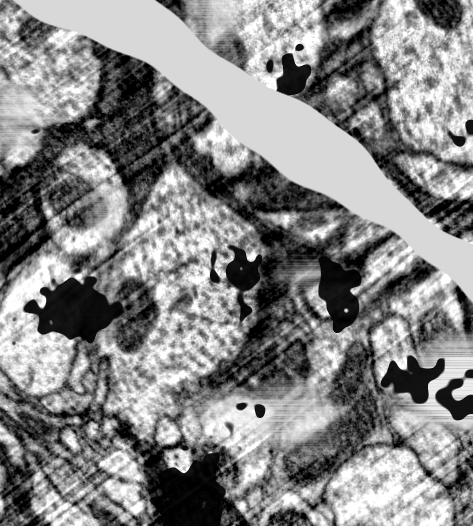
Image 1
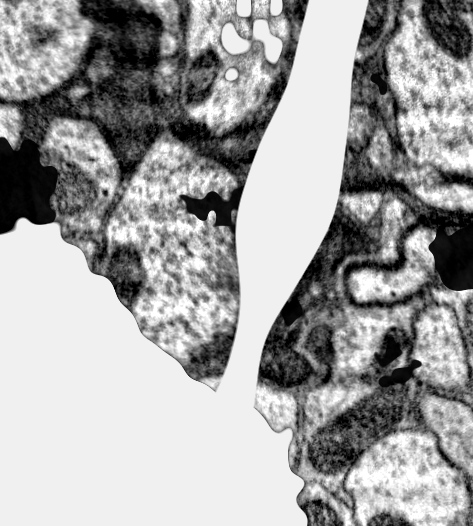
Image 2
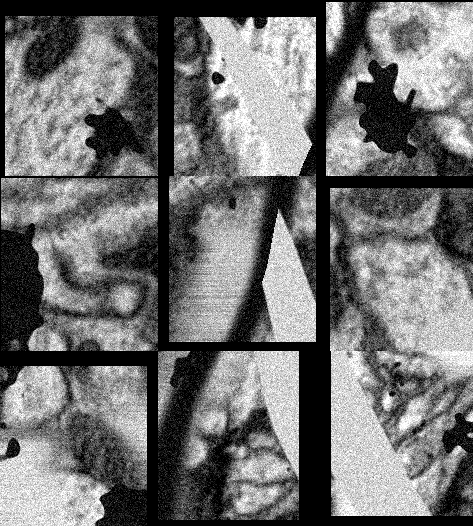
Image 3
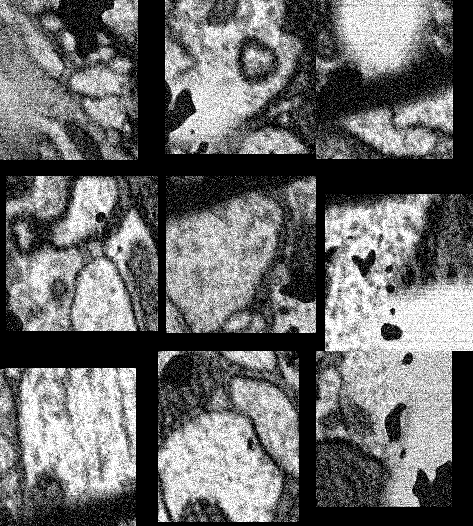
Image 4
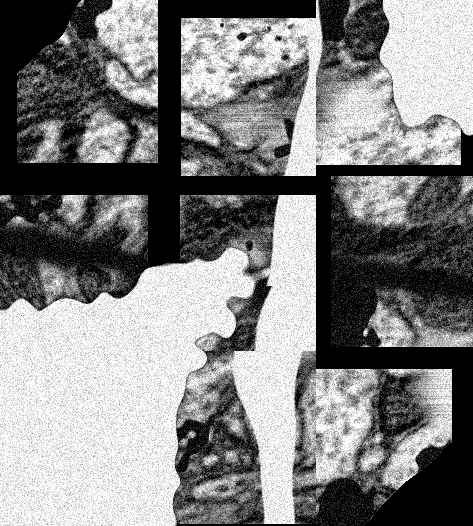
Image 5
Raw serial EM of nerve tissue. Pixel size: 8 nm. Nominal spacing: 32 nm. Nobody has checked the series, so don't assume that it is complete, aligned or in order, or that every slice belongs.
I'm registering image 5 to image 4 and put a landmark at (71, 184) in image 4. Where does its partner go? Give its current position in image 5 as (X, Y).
(137, 138)

